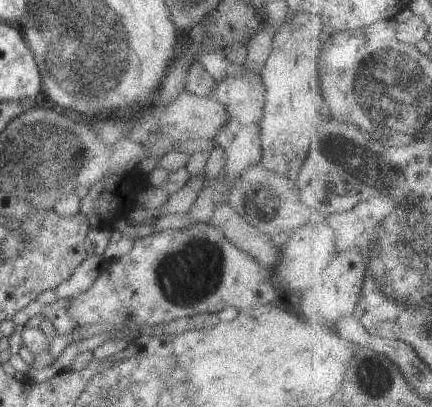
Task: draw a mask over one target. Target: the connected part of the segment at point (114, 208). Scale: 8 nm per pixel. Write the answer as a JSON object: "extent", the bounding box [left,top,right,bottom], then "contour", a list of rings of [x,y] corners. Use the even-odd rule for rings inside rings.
{"extent":[79,167,149,230],"contour":[[[136,167],[119,174],[109,171],[97,182],[87,186],[87,193],[80,199],[79,211],[87,217],[90,229],[111,230],[115,220],[126,219],[127,214],[135,209],[136,195],[149,186],[147,174],[139,174]]]}

